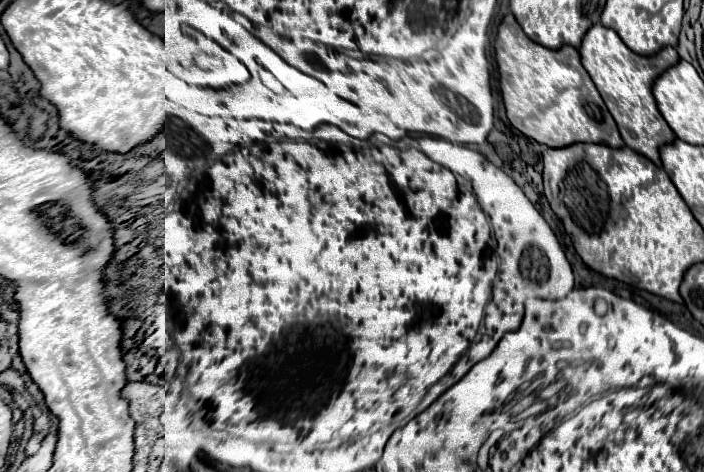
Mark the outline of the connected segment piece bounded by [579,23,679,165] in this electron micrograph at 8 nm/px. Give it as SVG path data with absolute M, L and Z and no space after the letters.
M595 23L585 33L579 53L581 53L581 63L585 71L589 73L589 77L593 79L597 91L601 93L609 113L613 115L625 145L631 147L633 151L639 151L647 159L651 159L655 165L661 165L659 147L661 143L673 141L675 133L669 129L669 125L661 117L651 93L651 85L657 79L657 75L661 75L661 69L665 71L667 67L679 61L677 51L673 47L663 47L655 55L639 55L631 51L613 29L601 23Z

